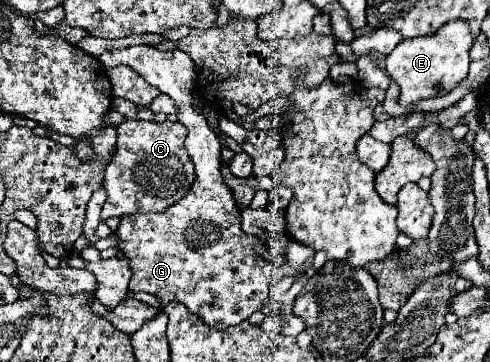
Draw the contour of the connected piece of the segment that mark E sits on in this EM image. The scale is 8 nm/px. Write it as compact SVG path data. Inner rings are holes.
M452 19L444 27L440 27L436 33L424 35L424 37L412 37L402 39L394 51L386 57L386 75L394 79L400 85L400 105L410 105L420 99L440 97L450 93L466 75L470 65L470 45L472 45L472 33L468 29L468 23Z

